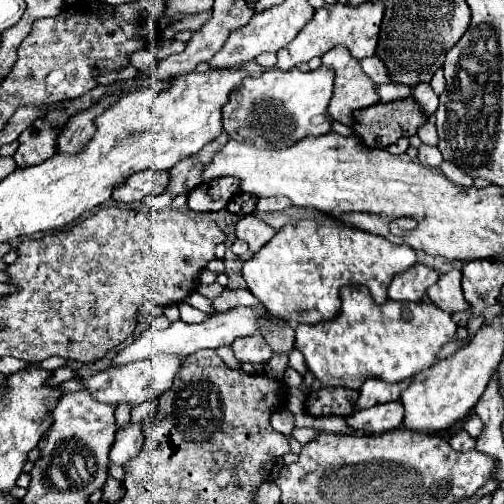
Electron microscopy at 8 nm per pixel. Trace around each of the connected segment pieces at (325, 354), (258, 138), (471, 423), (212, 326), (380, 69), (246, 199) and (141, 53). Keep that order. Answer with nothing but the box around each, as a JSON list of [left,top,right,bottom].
[[296,286,456,390],[222,66,334,148],[463,413,483,439],[112,306,266,366],[360,56,390,84],[228,194,256,218],[130,50,156,68]]

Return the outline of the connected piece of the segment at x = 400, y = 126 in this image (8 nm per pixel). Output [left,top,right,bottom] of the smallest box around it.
[352,98,426,148]

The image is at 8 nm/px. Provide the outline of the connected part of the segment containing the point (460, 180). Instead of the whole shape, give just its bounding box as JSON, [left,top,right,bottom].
[440,162,472,186]

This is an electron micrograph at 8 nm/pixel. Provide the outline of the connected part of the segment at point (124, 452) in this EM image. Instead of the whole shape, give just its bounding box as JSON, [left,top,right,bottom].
[110,424,144,468]

